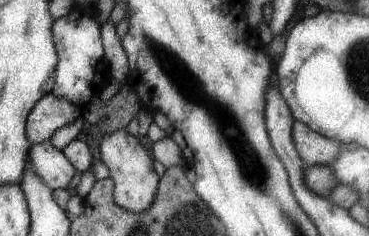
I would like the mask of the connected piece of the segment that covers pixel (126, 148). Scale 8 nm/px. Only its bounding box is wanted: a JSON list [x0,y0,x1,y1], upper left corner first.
[98,128,159,212]

